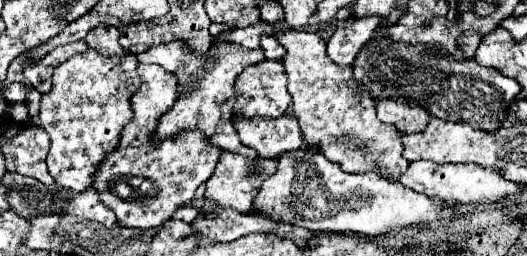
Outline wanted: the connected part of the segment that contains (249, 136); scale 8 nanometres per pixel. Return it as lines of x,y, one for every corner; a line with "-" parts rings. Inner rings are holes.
232,116
232,126
240,136
244,146
250,146
258,152
260,158
276,158
286,150
314,150
304,144
300,136
298,122
290,116
280,118
236,118

